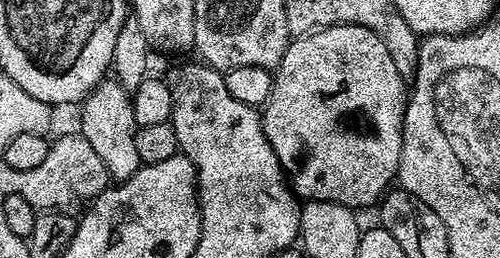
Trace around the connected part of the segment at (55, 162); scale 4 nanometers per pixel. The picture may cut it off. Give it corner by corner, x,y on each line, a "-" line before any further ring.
69,134
59,136
53,141
48,150
48,158
38,170
28,170
28,179
21,192
35,210
42,212
65,212
73,213
73,208
81,209
95,200
101,192
105,192
111,183
108,170
96,150
88,146
88,142
81,134

